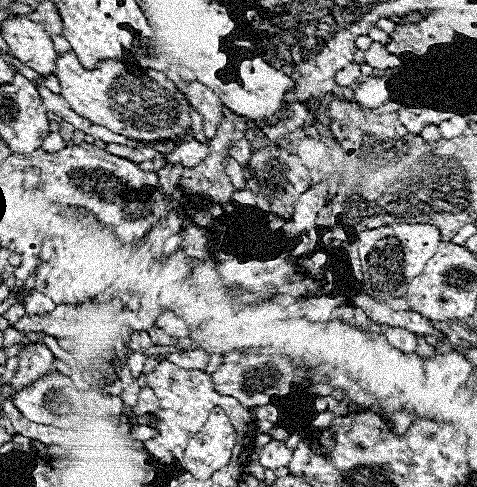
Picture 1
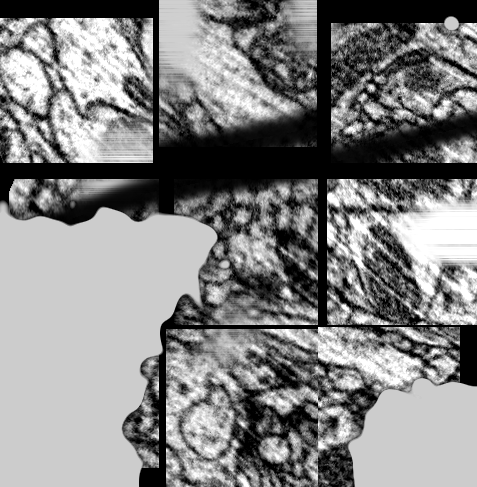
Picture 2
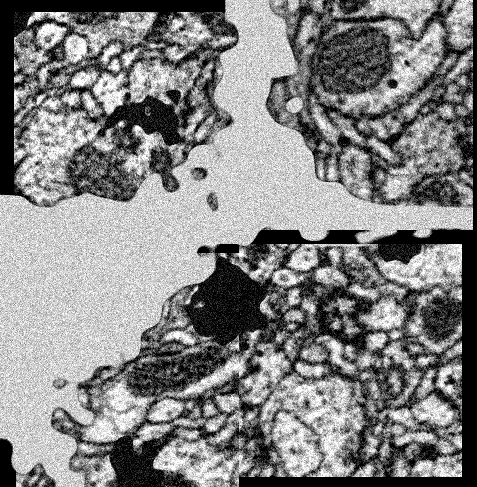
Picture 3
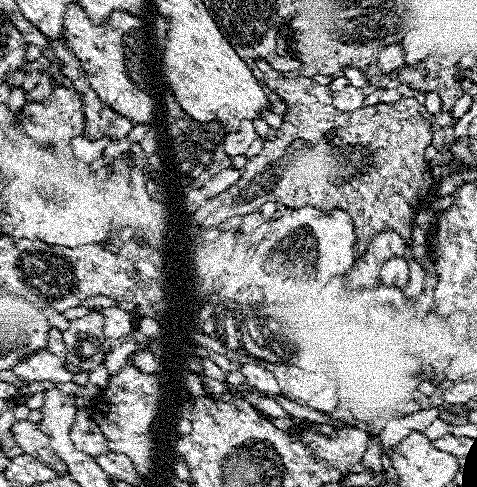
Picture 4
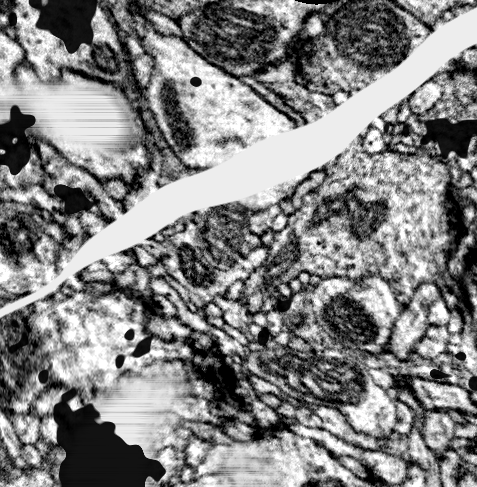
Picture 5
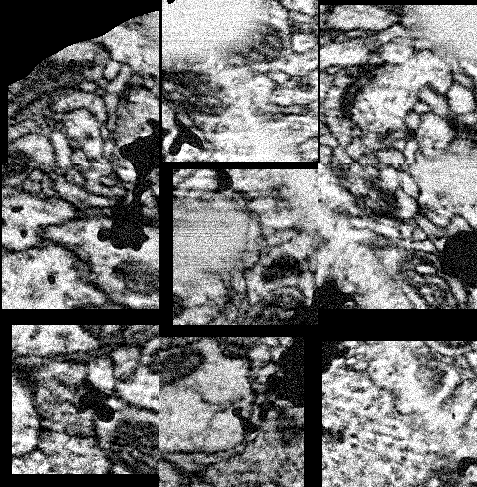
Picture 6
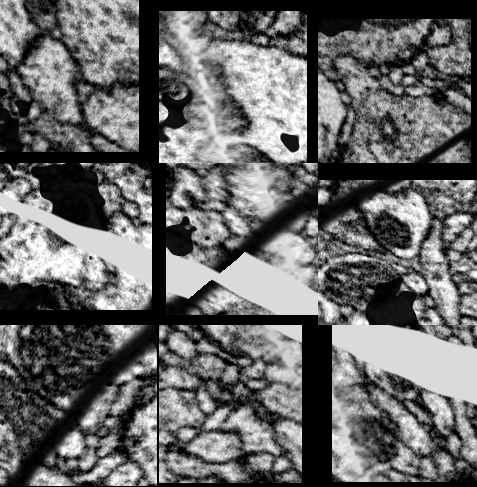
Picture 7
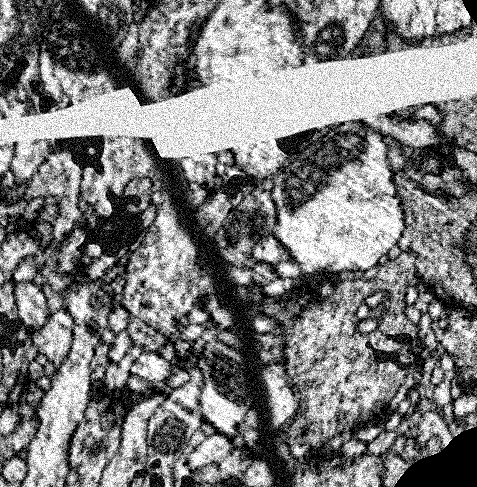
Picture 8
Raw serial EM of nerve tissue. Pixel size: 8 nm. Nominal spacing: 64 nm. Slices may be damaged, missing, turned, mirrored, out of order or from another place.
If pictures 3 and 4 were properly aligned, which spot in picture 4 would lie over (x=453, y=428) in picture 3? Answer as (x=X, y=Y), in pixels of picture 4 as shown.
(x=6, y=371)

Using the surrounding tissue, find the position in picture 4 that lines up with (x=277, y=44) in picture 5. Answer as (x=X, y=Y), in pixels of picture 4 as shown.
(x=267, y=27)

